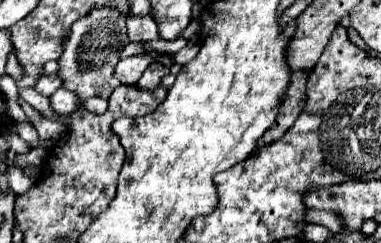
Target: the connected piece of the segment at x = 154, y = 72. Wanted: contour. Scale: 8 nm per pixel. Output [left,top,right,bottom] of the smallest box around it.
[139,67,169,89]

